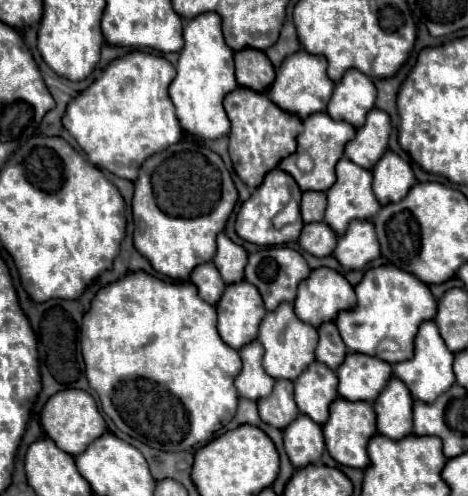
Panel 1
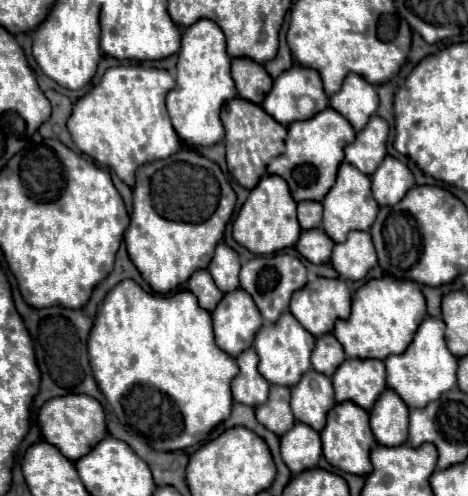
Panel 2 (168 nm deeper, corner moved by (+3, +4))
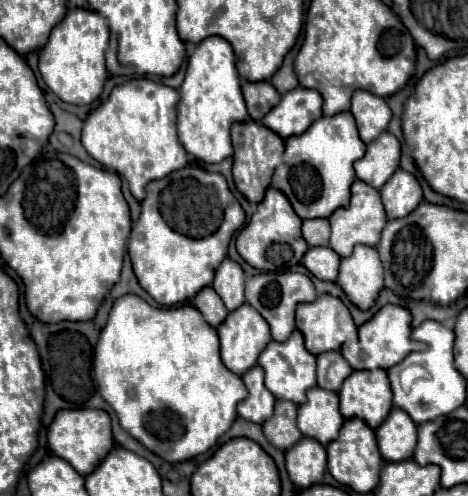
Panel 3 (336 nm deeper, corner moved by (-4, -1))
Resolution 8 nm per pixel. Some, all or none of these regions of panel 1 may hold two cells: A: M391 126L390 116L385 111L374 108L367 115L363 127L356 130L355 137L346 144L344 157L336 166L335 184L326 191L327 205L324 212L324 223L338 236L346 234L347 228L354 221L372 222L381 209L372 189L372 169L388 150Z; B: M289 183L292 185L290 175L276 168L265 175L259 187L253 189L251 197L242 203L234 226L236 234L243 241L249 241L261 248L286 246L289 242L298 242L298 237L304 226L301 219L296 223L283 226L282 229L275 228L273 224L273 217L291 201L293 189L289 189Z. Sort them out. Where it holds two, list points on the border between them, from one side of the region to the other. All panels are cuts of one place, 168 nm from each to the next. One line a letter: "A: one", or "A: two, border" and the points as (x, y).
A: two, border (344, 156), (358, 166), (371, 171)
B: one

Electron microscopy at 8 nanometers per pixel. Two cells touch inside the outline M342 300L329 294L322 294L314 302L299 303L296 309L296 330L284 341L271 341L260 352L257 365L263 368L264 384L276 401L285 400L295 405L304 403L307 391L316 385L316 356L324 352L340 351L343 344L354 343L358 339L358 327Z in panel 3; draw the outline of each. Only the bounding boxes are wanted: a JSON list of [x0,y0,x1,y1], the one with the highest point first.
[[296,294,358,356],[257,330,316,405]]

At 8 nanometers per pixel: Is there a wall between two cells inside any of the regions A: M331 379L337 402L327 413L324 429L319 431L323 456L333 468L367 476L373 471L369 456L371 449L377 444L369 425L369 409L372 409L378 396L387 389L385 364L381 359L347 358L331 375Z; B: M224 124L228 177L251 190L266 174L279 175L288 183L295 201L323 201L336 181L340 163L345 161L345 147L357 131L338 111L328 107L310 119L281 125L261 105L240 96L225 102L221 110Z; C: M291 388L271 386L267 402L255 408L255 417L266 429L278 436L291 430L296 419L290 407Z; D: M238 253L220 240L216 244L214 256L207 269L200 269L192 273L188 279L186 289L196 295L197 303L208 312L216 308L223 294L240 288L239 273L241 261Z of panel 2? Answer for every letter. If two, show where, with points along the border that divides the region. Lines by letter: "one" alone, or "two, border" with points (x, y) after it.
A: two, border (336, 402), (351, 400), (368, 411)
B: two, border (287, 126), (284, 150), (267, 164), (267, 173)
C: one
D: two, border (207, 269), (212, 280), (223, 293)

